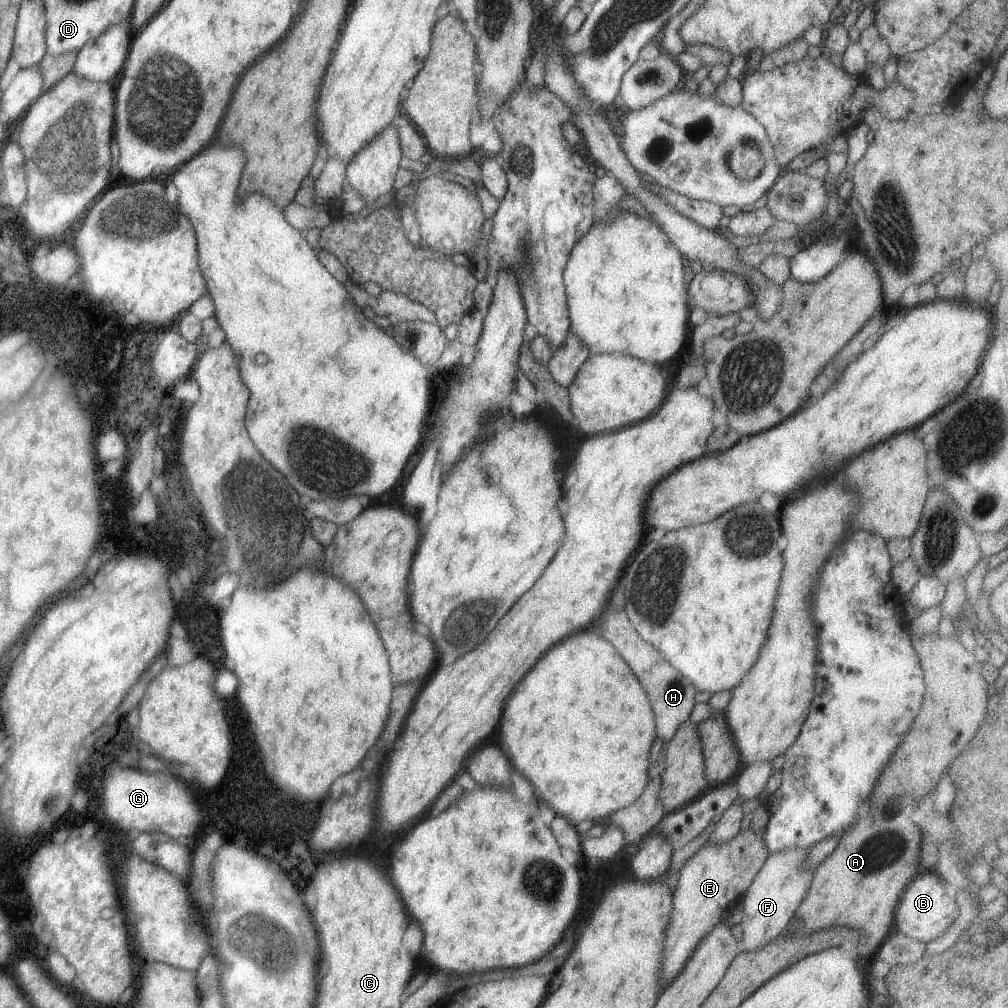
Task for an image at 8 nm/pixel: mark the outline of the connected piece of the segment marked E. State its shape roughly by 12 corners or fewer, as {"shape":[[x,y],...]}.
{"shape":[[749,827],[704,843],[673,892],[663,988],[768,855]]}

